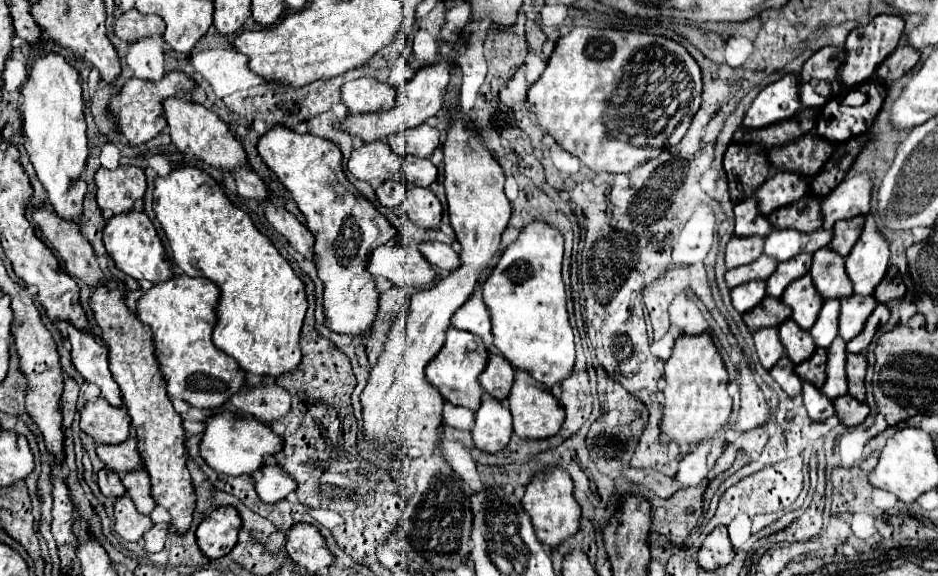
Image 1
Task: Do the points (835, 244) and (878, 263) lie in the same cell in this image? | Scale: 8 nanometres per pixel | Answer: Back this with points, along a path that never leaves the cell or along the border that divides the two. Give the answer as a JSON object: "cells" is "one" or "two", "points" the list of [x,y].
{"cells":"two","points":[[845,258],[850,254],[850,251],[852,251],[854,245],[862,236],[862,231],[865,225],[865,216]]}

